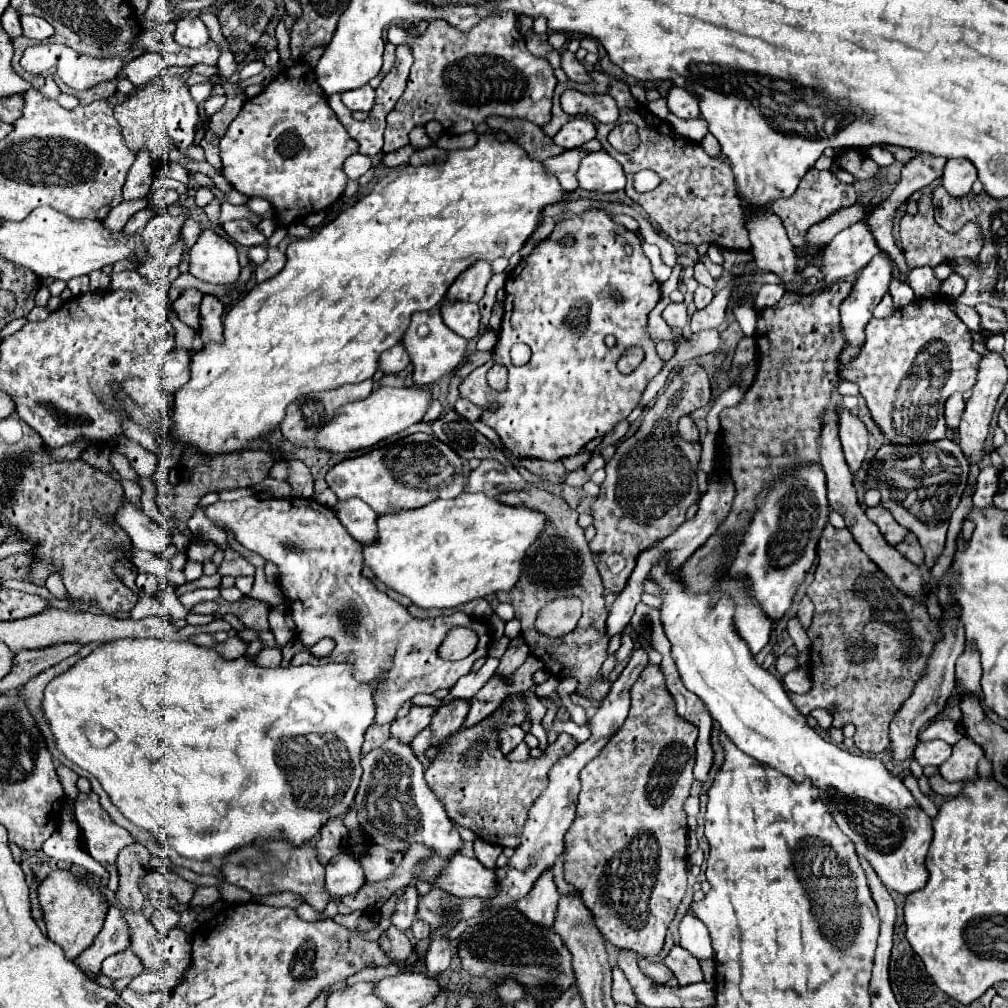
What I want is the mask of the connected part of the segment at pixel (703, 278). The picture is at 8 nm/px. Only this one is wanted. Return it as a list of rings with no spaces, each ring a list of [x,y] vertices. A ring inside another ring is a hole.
[[[697,260],[693,268],[695,268],[695,278],[697,278],[699,284],[709,286],[709,288],[715,288],[715,280],[709,276],[709,272],[707,272],[707,268],[705,268],[705,264],[701,260]]]

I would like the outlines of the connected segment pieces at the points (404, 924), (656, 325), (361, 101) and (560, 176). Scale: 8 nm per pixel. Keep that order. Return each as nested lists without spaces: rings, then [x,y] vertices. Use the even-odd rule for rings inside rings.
[[[409,884],[401,896],[401,900],[397,902],[397,908],[395,908],[395,914],[391,916],[391,922],[393,926],[401,928],[401,930],[407,930],[411,928],[413,920],[415,920],[415,912],[417,912],[417,904],[419,904],[419,892],[415,888],[415,884]]]
[[[655,306],[653,312],[649,314],[649,320],[647,320],[647,332],[649,332],[651,340],[653,340],[653,342],[657,342],[657,340],[671,342],[675,348],[677,348],[679,344],[687,344],[689,338],[687,338],[687,336],[679,336],[679,338],[677,338],[677,336],[673,334],[673,330],[669,328],[669,324],[661,318],[661,312],[663,312],[663,310],[657,310],[657,306]]]
[[[365,84],[365,86],[361,86],[361,88],[343,92],[343,94],[341,94],[341,100],[343,100],[343,104],[345,104],[349,110],[369,112],[369,110],[373,108],[373,102],[375,102],[375,90],[373,90],[369,84]]]
[[[567,150],[559,156],[553,156],[553,158],[547,158],[543,160],[543,168],[549,172],[549,174],[555,174],[561,188],[565,190],[575,190],[577,188],[577,180],[575,180],[575,170],[581,162],[581,158],[585,156],[587,152],[581,152],[581,150]]]

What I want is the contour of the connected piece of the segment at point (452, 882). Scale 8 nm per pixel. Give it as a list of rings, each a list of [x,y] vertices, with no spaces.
[[[461,852],[449,858],[449,864],[445,864],[445,872],[437,876],[435,886],[455,896],[493,898],[497,894],[493,870],[485,868],[477,858],[463,856]]]

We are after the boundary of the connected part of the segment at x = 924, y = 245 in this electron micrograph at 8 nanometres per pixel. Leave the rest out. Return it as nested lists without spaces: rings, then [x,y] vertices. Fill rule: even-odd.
[[[931,192],[921,196],[917,214],[913,214],[913,216],[905,214],[901,218],[901,242],[903,242],[903,252],[905,252],[909,268],[917,268],[917,266],[931,266],[931,268],[935,268],[935,266],[939,266],[943,262],[949,262],[953,258],[971,258],[971,260],[975,260],[977,254],[979,254],[979,250],[981,250],[981,240],[983,240],[981,230],[973,222],[965,224],[955,234],[951,234],[947,230],[941,230],[935,224],[935,218],[933,218]]]

